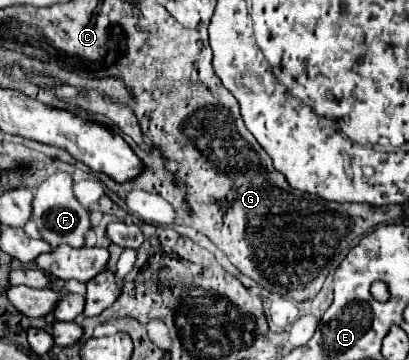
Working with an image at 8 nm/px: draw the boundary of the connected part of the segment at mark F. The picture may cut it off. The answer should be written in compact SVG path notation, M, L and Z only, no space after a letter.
M60 171L50 175L36 191L34 191L34 211L32 211L32 221L38 225L42 239L48 241L52 247L60 245L70 245L70 247L84 247L86 245L86 233L92 229L90 223L90 211L80 205L76 199L74 191L74 181L68 173Z

